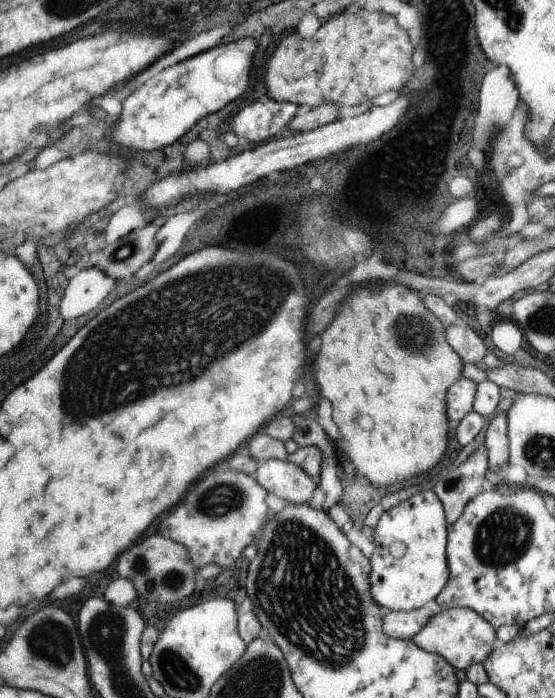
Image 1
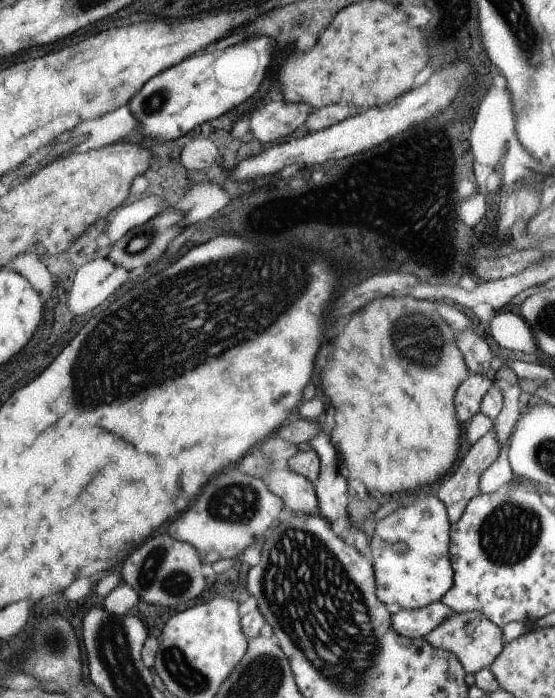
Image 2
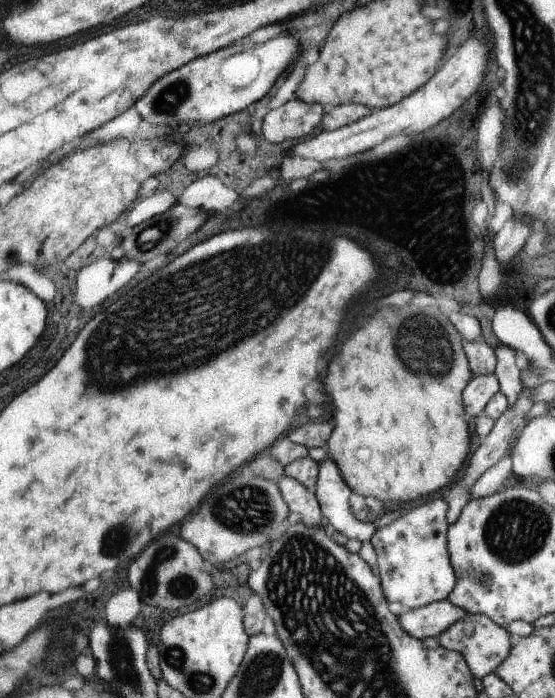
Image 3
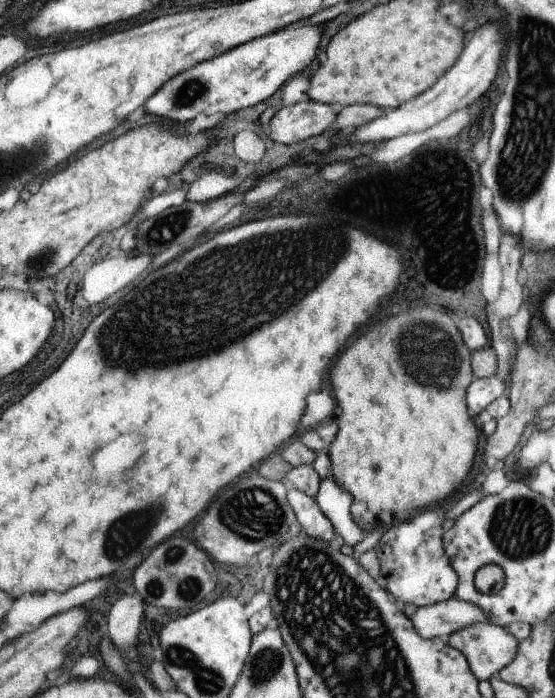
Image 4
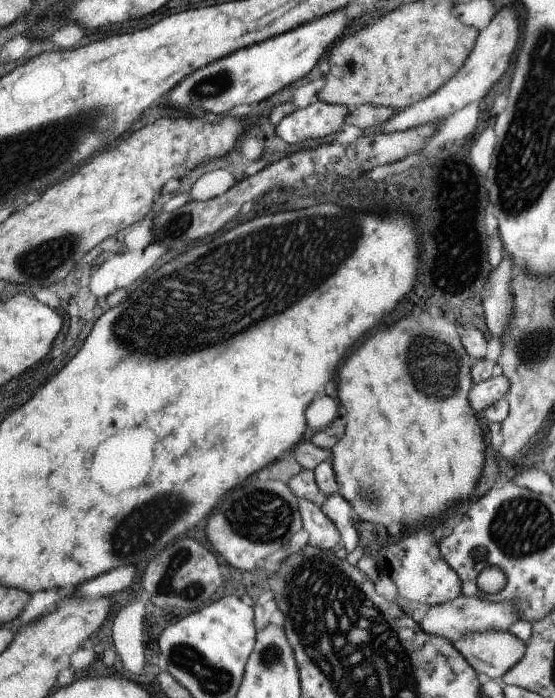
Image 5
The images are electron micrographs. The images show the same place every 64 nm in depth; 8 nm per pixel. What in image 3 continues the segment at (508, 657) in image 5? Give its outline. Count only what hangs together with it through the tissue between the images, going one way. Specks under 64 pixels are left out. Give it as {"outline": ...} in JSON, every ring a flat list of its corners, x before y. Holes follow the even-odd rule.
{"outline":[[465,614,461,620,453,622,445,632,441,632,437,636,437,642,453,652,459,652,467,664,467,668,471,670,473,678,483,678,491,672,495,672,495,668,507,658,511,646,507,642,507,632,505,628,497,626,493,620,489,620,483,614]]}

